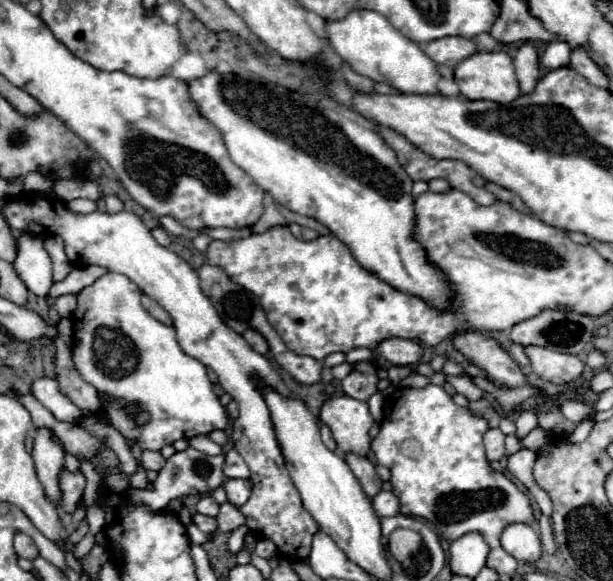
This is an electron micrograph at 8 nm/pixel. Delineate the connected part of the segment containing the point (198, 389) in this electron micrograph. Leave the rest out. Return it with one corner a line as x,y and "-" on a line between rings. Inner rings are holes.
108,272
98,278
94,284
78,292
78,308
72,316
74,324
74,344
72,356
78,374
92,384
98,394
106,394
104,406
110,424
120,430
128,440
138,442
142,450
162,450
166,444
172,444
180,438
190,440
198,434
210,434
212,430
224,430
228,424
226,408
220,404
218,396
212,392
212,382
208,380
206,366
196,358
184,354
176,340
174,326
164,326
156,322
140,304
140,288
122,274
-
132,406
140,406
148,414
144,426
136,426
136,420
130,412

